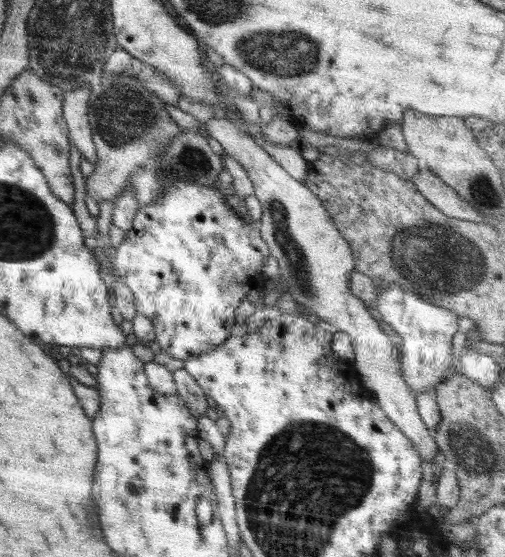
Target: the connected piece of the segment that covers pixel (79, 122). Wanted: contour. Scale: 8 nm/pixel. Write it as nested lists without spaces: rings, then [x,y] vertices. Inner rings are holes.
[[[82,85],[75,88],[72,92],[65,92],[63,98],[63,117],[69,128],[68,138],[74,142],[76,148],[80,151],[82,159],[88,159],[93,162],[93,166],[97,161],[95,144],[93,143],[92,127],[89,123],[89,96],[93,85]]]

